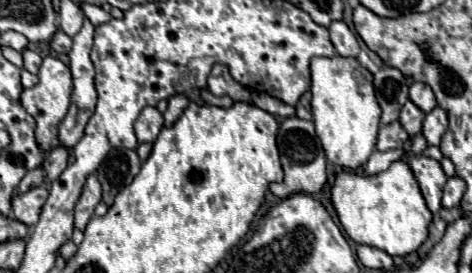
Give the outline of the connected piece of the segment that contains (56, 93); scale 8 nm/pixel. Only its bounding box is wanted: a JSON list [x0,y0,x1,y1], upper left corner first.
[21,56,73,152]

